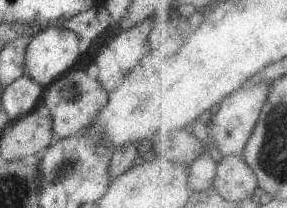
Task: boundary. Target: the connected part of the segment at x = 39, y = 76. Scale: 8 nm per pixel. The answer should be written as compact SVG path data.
M50 26L30 39L25 49L25 75L42 87L77 67L79 37L72 31Z

